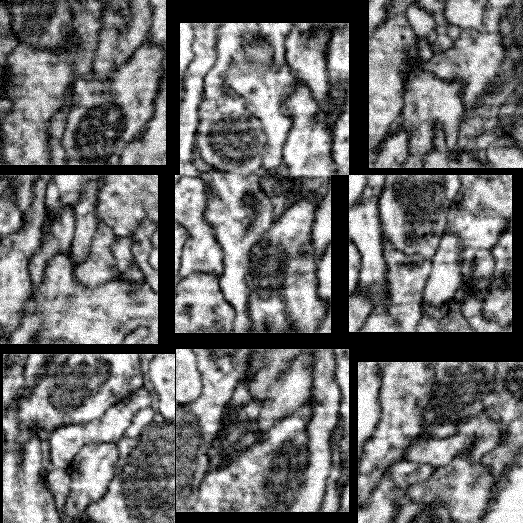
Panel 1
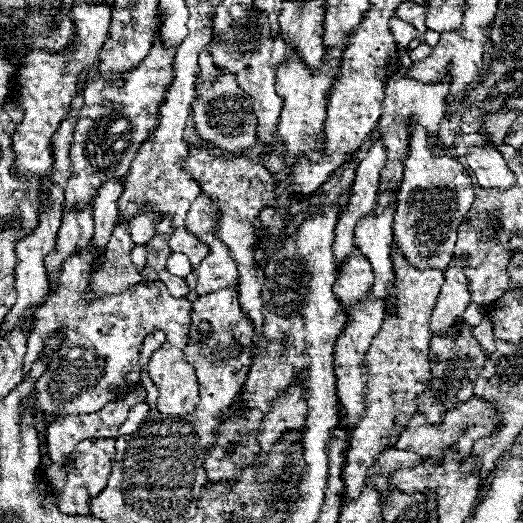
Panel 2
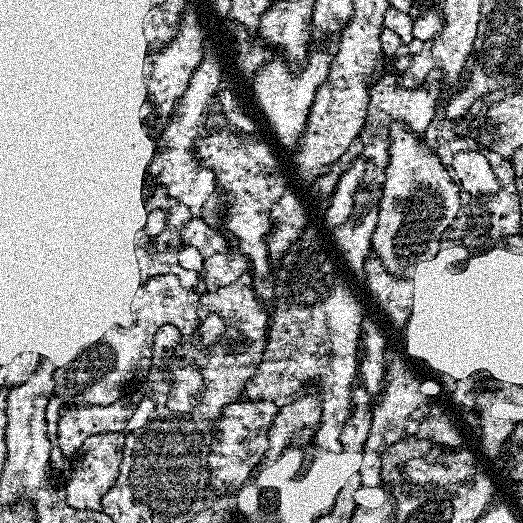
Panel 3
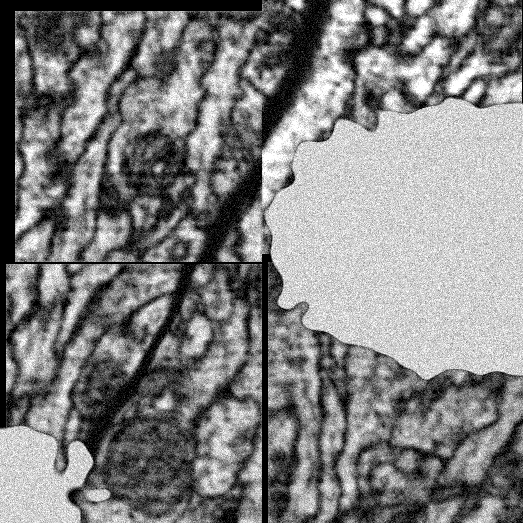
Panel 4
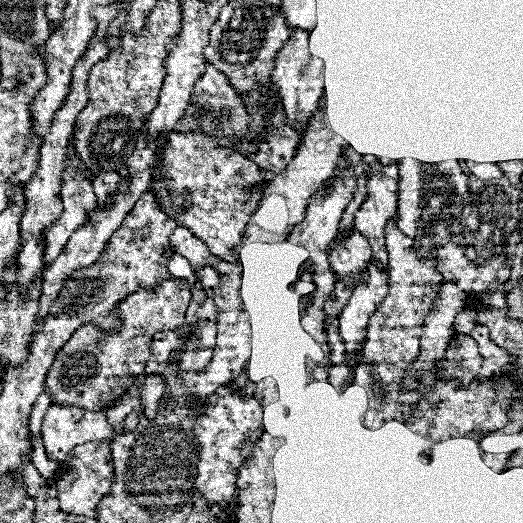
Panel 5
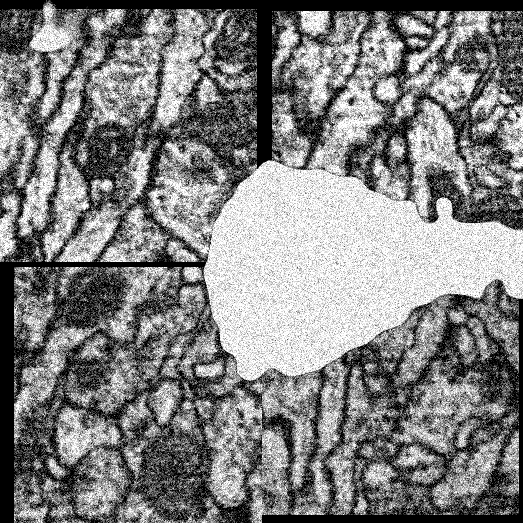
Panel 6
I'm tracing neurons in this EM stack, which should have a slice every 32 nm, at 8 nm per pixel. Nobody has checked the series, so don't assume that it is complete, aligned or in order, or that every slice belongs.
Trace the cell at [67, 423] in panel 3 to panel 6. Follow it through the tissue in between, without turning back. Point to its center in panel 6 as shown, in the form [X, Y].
[77, 431]

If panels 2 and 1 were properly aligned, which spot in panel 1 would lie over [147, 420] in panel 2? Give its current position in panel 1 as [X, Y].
[149, 425]

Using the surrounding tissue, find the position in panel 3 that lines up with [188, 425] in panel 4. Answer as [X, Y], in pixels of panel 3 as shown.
[201, 425]

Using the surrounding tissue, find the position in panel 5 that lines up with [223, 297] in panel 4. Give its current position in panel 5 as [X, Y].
[232, 302]

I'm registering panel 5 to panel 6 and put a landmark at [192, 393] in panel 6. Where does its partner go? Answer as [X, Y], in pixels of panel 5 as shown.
[179, 388]

